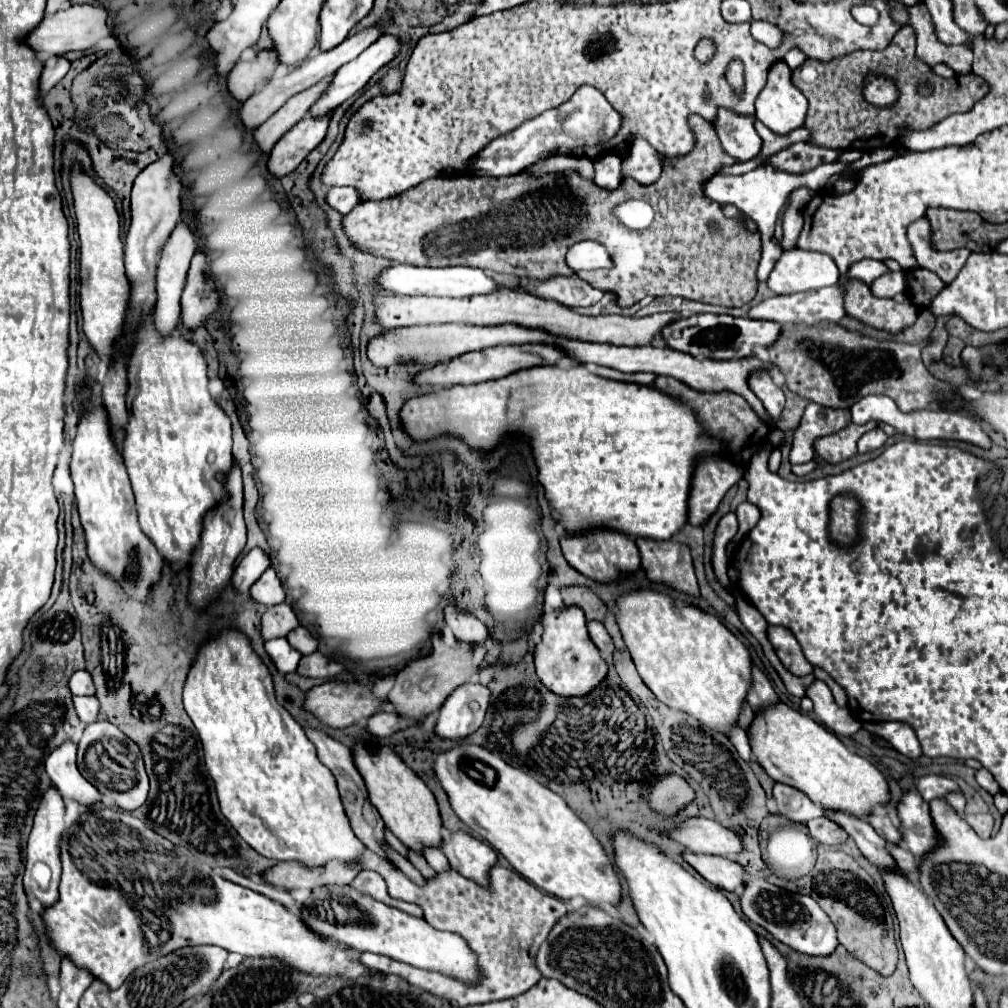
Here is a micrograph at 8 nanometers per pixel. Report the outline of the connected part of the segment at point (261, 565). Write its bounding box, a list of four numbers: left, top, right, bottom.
[233,548,271,590]

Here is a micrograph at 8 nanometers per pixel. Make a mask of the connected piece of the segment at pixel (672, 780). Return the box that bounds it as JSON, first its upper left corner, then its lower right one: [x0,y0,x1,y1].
[643,774,695,818]

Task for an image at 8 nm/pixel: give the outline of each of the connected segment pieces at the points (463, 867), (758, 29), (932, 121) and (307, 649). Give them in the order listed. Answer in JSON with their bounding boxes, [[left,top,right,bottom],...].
[[441,830,497,886],[751,20,783,50],[791,26,989,150],[287,626,319,654]]

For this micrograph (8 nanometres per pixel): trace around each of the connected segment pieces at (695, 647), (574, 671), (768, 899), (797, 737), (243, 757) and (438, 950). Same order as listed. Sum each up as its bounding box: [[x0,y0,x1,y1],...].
[[615,588,751,734],[533,606,607,696],[741,878,839,956],[747,702,889,818],[183,628,365,866],[299,884,479,984]]

